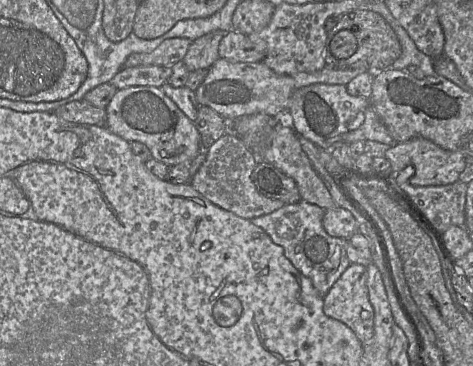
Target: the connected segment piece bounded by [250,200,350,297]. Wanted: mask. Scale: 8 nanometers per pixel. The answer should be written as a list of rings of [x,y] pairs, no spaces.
[[[300,200],[294,204],[286,204],[270,214],[250,219],[254,225],[262,228],[275,244],[283,248],[285,256],[301,274],[311,279],[321,297],[328,293],[350,265],[347,240],[330,236],[323,227],[325,211],[317,205]]]

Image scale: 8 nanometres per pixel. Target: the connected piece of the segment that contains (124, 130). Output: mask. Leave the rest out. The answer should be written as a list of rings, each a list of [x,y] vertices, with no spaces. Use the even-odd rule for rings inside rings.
[[[131,86],[116,91],[105,108],[105,127],[129,142],[146,145],[152,158],[172,166],[192,161],[202,149],[195,124],[178,106],[155,86]]]

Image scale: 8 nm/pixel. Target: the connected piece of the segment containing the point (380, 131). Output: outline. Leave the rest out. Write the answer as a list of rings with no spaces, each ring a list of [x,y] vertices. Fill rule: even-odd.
[[[312,84],[296,89],[288,101],[286,118],[298,135],[323,149],[328,149],[337,142],[352,143],[365,140],[396,144],[374,111],[370,100],[348,94],[344,85]]]

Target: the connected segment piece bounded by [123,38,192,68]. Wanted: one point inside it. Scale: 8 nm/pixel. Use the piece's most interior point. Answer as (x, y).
(169, 52)

